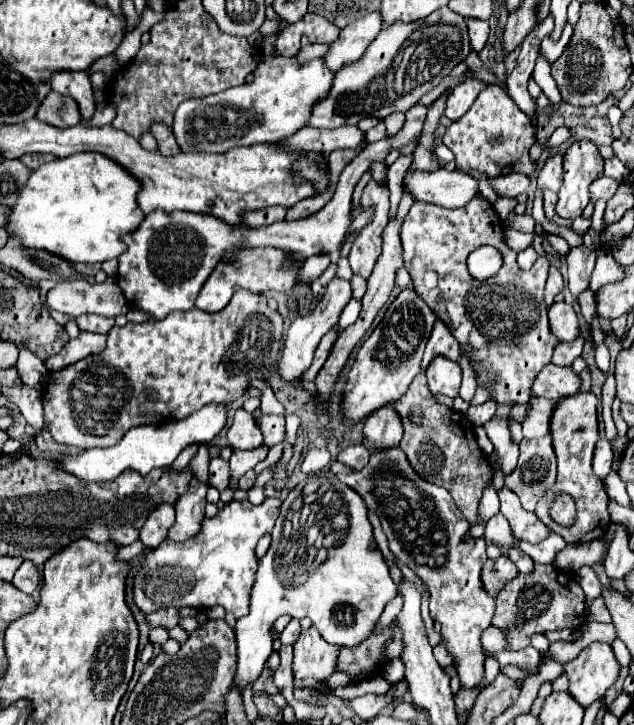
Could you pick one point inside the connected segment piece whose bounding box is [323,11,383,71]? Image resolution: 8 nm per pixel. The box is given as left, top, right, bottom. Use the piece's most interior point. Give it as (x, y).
(357, 36)

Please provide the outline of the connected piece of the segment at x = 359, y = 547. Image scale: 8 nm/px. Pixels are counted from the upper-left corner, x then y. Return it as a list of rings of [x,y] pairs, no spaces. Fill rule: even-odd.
[[[329,481],[329,487],[323,485],[317,491],[317,501],[303,505],[299,515],[295,511],[291,517],[279,515],[271,537],[271,547],[261,557],[255,573],[251,611],[237,619],[235,625],[239,659],[233,683],[241,691],[245,683],[261,675],[267,657],[273,653],[269,629],[277,617],[309,617],[321,637],[331,645],[355,647],[371,635],[383,607],[397,595],[397,585],[375,543],[367,505],[349,487],[335,489]],[[339,607],[349,607],[349,611],[333,613]]]

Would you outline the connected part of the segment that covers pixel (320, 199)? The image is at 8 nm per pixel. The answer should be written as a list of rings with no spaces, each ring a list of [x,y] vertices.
[[[335,181],[325,189],[325,193],[319,193],[317,197],[309,197],[309,199],[303,199],[299,201],[297,205],[293,205],[293,209],[287,211],[287,221],[293,221],[293,219],[303,219],[303,217],[309,217],[313,213],[317,213],[335,193]]]

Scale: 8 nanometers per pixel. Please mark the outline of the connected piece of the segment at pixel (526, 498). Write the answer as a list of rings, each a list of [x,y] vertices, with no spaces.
[[[551,435],[541,439],[523,439],[517,469],[505,477],[505,485],[517,493],[523,509],[535,511],[545,491],[555,485],[557,463],[551,447]]]

